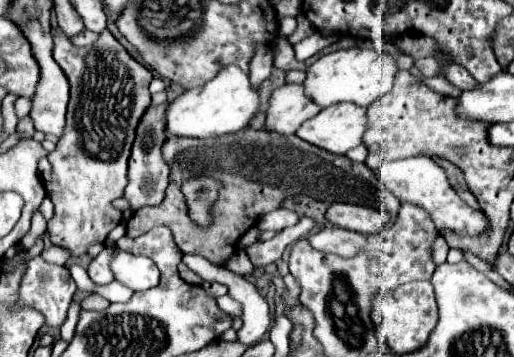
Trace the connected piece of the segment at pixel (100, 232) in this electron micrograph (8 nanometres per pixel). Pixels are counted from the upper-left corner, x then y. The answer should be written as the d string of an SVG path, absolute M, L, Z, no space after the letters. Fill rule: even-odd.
M105 29L91 47L75 47L57 31L53 57L69 79L71 99L67 107L65 133L59 139L57 149L49 153L51 183L47 195L55 203L55 215L47 223L47 233L53 245L65 247L71 255L79 257L87 253L89 245L105 241L107 233L121 221L121 211L117 211L111 203L113 199L123 197L123 189L127 185L127 159L135 139L137 123L151 103L149 83L153 79L153 73L125 51L125 47L111 35L109 29Z

